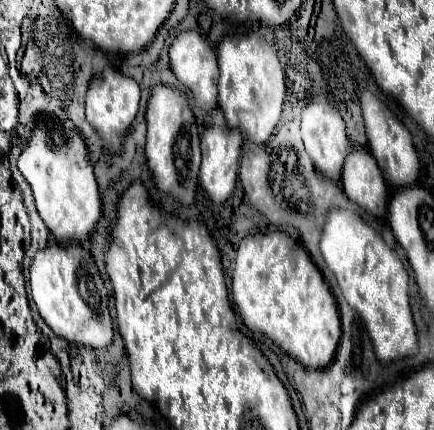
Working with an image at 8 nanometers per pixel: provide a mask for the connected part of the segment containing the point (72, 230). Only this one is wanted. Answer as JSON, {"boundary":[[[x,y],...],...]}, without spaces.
{"boundary":[[[44,117],[36,119],[32,139],[18,157],[18,169],[32,187],[38,215],[60,245],[82,243],[94,233],[102,215],[100,191],[86,143],[74,129],[70,119],[66,119],[64,125],[44,121]]]}

